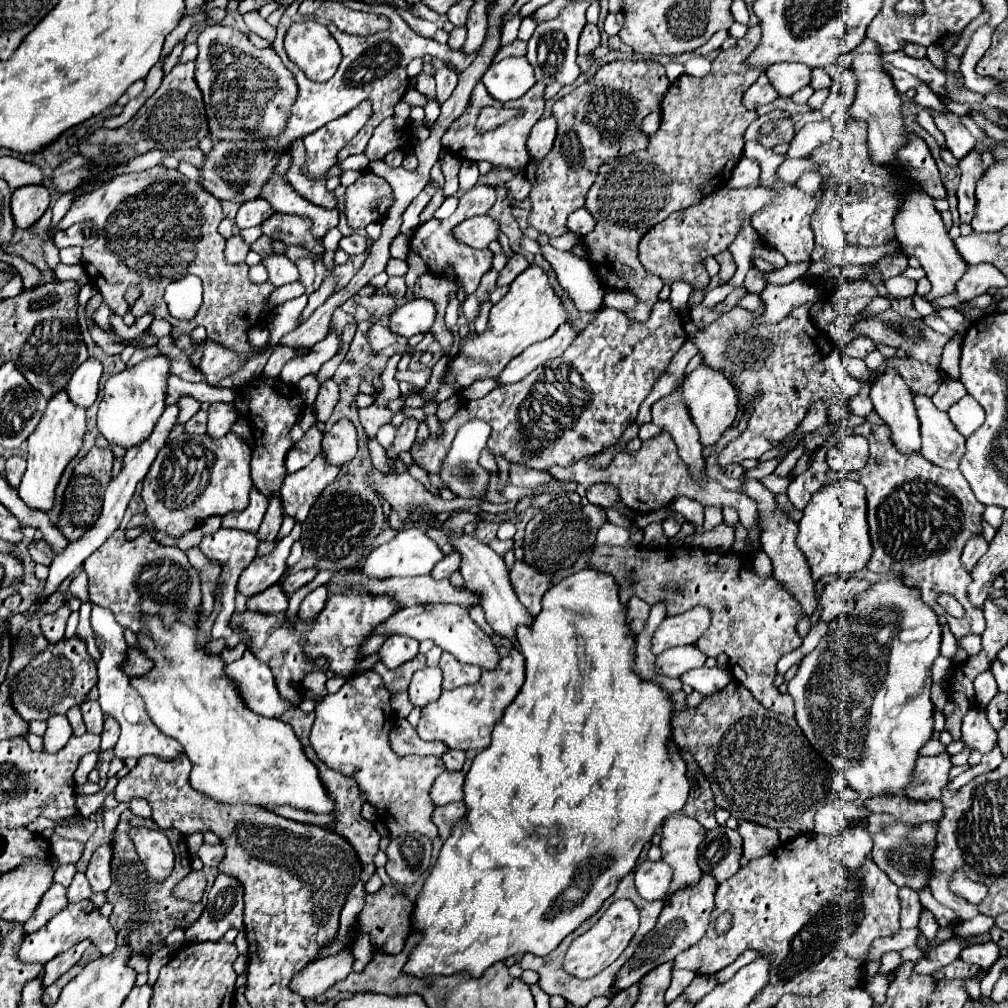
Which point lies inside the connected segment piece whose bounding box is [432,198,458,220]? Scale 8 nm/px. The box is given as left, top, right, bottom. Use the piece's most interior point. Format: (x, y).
(449, 206)

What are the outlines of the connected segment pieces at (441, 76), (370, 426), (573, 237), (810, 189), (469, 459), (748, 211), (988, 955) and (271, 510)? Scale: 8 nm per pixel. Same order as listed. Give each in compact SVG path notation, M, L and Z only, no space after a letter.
M434 58L432 64L436 66L436 100L438 100L438 104L442 104L452 94L452 90L456 88L458 74L454 70L446 68L446 64L438 58Z
M368 406L368 408L358 408L358 416L360 416L360 424L364 426L364 432L368 434L368 438L374 438L378 428L390 422L392 412L382 406Z
M566 232L564 236L560 236L560 238L556 238L556 240L550 240L550 244L552 244L554 248L558 248L558 250L574 250L574 246L576 246L576 240L578 240L578 238L580 238L578 234Z
M808 172L808 174L804 174L796 184L798 184L798 188L802 188L804 192L816 196L816 194L820 192L820 188L822 188L822 176L820 176L818 172Z
M470 420L470 422L466 422L458 430L458 434L454 438L454 444L452 444L452 448L450 448L450 452L448 452L446 460L444 460L444 468L440 472L440 478L458 496L464 496L464 498L480 498L484 494L484 488L490 482L490 472L486 472L478 464L478 456L486 448L486 440L488 438L490 438L490 424L486 424L484 420Z
M722 188L710 194L700 204L690 206L684 212L674 212L674 216L652 228L640 240L638 260L646 272L662 278L662 282L668 286L682 280L688 282L694 290L706 290L706 286L710 284L710 276L704 268L704 258L724 252L734 242L742 218L758 212L764 204L772 200L772 196L774 192L766 188L744 188L744 190Z
M994 942L982 946L968 946L960 952L960 960L968 964L978 964L980 968L990 968L998 960L998 946Z
M276 496L270 498L270 504L268 504L268 510L266 510L266 516L262 520L262 526L258 530L258 540L264 540L264 542L274 542L276 540L276 534L280 530L280 524L282 524L282 502Z

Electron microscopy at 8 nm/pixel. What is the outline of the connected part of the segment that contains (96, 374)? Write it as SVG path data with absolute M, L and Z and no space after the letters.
M86 360L76 372L74 376L70 378L68 386L66 386L66 392L70 394L70 402L76 404L76 406L82 406L82 408L90 408L98 396L98 380L102 376L102 364L98 360Z

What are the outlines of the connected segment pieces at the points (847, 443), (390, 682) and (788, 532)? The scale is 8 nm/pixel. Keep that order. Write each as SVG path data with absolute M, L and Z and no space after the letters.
M846 436L826 454L828 468L840 474L860 470L860 466L866 466L866 460L868 460L868 442L862 436Z
M418 654L414 660L402 664L402 668L388 670L382 662L378 662L378 664L374 666L374 670L380 674L380 678L384 680L386 688L388 688L392 694L396 694L396 692L406 690L408 684L410 684L412 674L414 674L416 670L422 670L424 666L426 666L426 658L424 658L424 654Z
M746 480L746 486L744 486L744 494L754 498L758 502L758 510L764 518L762 522L762 528L764 528L764 534L762 534L762 550L770 556L772 560L772 576L778 580L778 584L790 592L790 596L794 597L794 600L798 601L800 608L802 608L802 618L804 616L812 616L817 609L817 600L814 594L814 580L810 578L810 570L806 568L806 560L802 556L802 552L798 552L794 540L796 540L796 532L798 532L798 526L796 522L790 522L786 518L786 514L782 512L782 508L776 504L774 500L774 494L764 488L758 480Z

